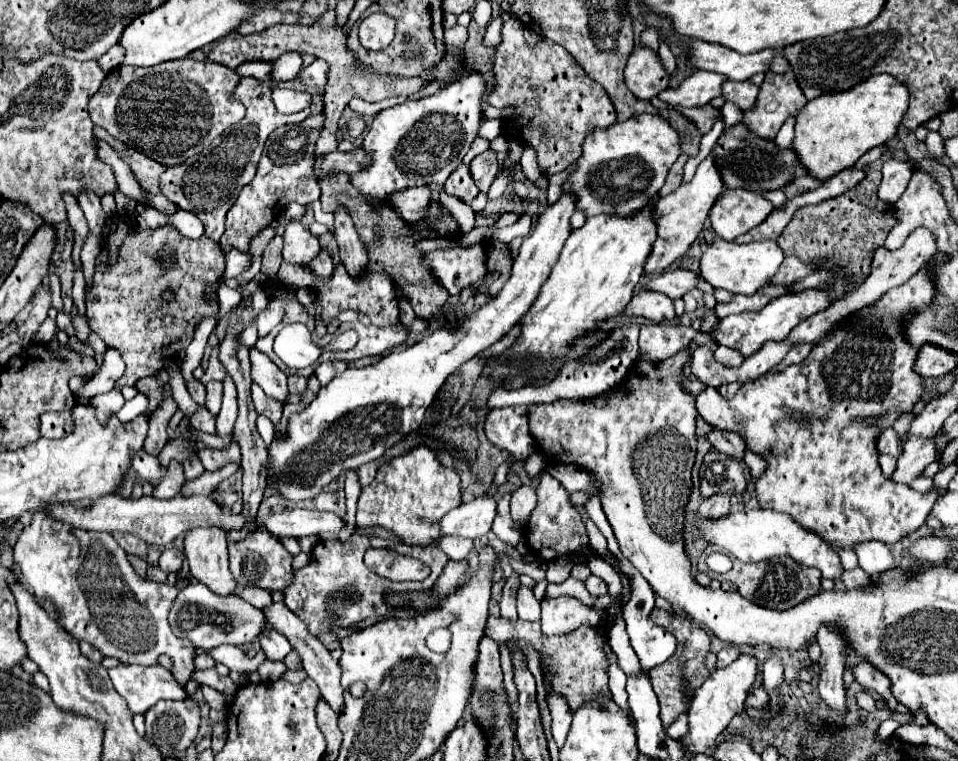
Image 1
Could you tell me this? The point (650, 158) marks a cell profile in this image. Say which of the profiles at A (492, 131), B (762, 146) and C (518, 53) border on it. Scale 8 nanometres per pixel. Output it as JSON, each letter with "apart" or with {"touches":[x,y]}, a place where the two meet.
{"A":"apart","B":"apart","C":{"touches":[592,134]}}

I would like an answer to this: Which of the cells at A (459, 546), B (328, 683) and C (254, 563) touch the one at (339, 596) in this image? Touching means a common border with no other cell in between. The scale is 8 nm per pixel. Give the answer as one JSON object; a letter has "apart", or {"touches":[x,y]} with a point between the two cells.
{"A":{"touches":[441,550]},"B":{"touches":[300,619]},"C":{"touches":[292,581]}}

